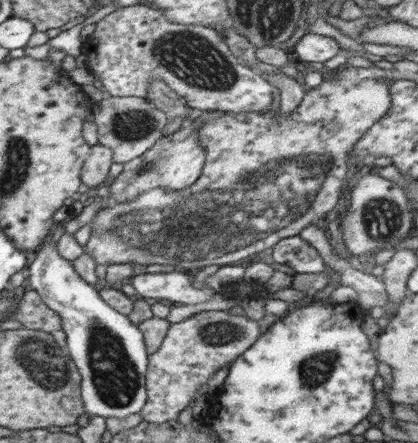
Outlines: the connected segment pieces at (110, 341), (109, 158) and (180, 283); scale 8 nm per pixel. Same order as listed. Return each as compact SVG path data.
M48 236L46 241L38 247L38 250L34 252L33 256L30 258L30 262L26 267L26 284L32 288L32 290L36 291L38 295L41 296L40 299L48 305L52 310L56 311L61 319L61 328L65 333L66 345L65 347L68 349L69 356L72 358L73 362L76 362L77 369L81 374L81 396L82 404L84 405L84 410L86 410L89 414L94 416L102 416L104 418L108 417L116 417L116 418L124 418L130 414L140 413L142 407L145 405L147 400L147 389L145 386L145 376L147 372L148 366L148 352L146 351L146 346L143 340L142 332L138 329L138 325L134 325L128 317L124 314L114 310L112 306L108 305L106 301L99 295L98 287L92 286L88 284L75 270L72 266L72 263L68 259L64 259L60 253L58 253L58 249L56 249L56 242L52 240L52 236Z
M97 145L90 147L88 158L84 161L81 181L88 187L94 189L108 178L110 166L113 163L113 154L110 147Z
M179 270L162 273L133 275L129 280L136 289L139 298L154 301L158 298L182 304L198 304L213 298L216 292L212 288L198 289L190 281L187 273Z

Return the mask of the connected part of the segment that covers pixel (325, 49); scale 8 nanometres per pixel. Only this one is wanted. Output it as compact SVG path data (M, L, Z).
M309 31L294 46L300 61L323 62L334 58L341 50L336 39Z

